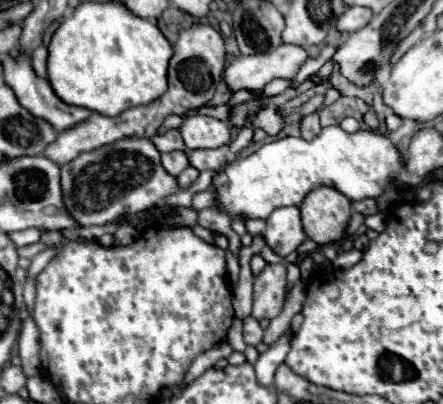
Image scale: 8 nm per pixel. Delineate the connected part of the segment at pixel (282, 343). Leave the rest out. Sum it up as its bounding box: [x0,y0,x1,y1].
[255,335,289,387]

